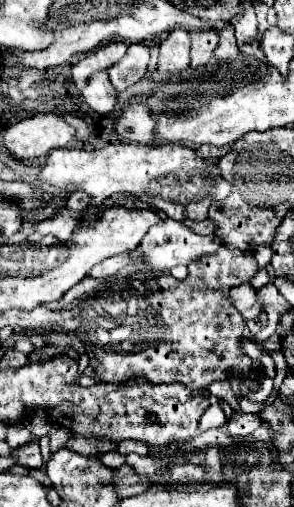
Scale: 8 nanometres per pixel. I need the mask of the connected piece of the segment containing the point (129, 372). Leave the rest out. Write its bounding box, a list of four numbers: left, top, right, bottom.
[90,247,259,390]

